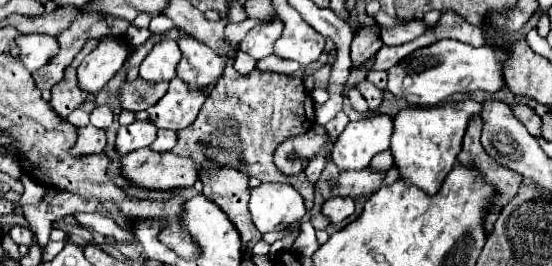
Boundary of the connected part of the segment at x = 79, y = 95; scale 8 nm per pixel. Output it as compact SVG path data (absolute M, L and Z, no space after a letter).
M91 38L85 42L83 50L73 58L71 66L67 66L65 70L65 76L61 82L57 82L53 88L51 88L51 100L49 104L53 106L53 110L59 114L59 116L67 116L71 110L78 108L81 103L86 99L88 93L83 92L78 86L77 80L77 68L81 64L81 60L95 50L95 46L101 42L101 38Z

